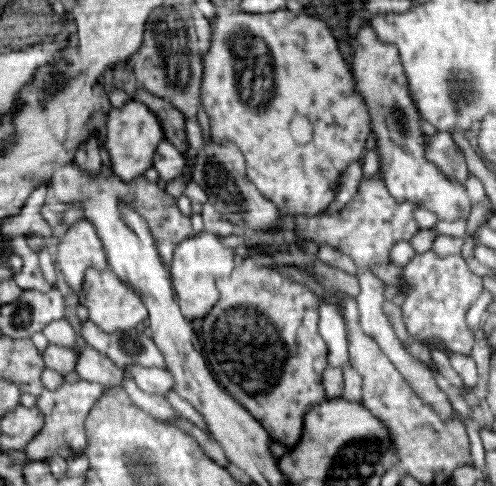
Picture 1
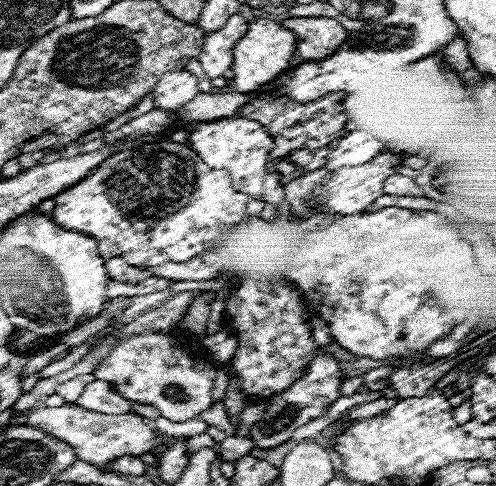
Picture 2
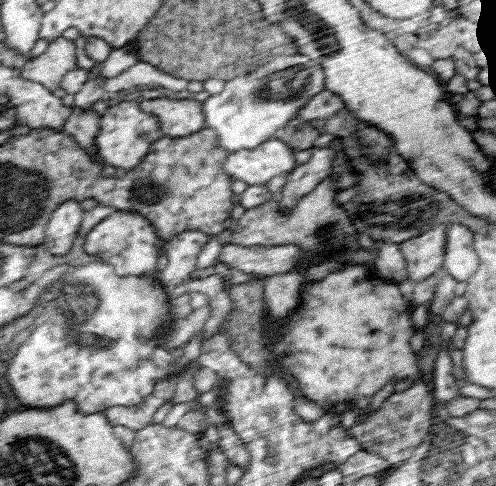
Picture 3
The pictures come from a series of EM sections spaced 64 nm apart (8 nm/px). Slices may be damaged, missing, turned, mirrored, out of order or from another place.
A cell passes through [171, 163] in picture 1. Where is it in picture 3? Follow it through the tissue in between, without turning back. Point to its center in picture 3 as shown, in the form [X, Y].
[255, 196]

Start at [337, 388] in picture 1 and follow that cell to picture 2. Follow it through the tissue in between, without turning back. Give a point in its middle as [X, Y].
[117, 270]

